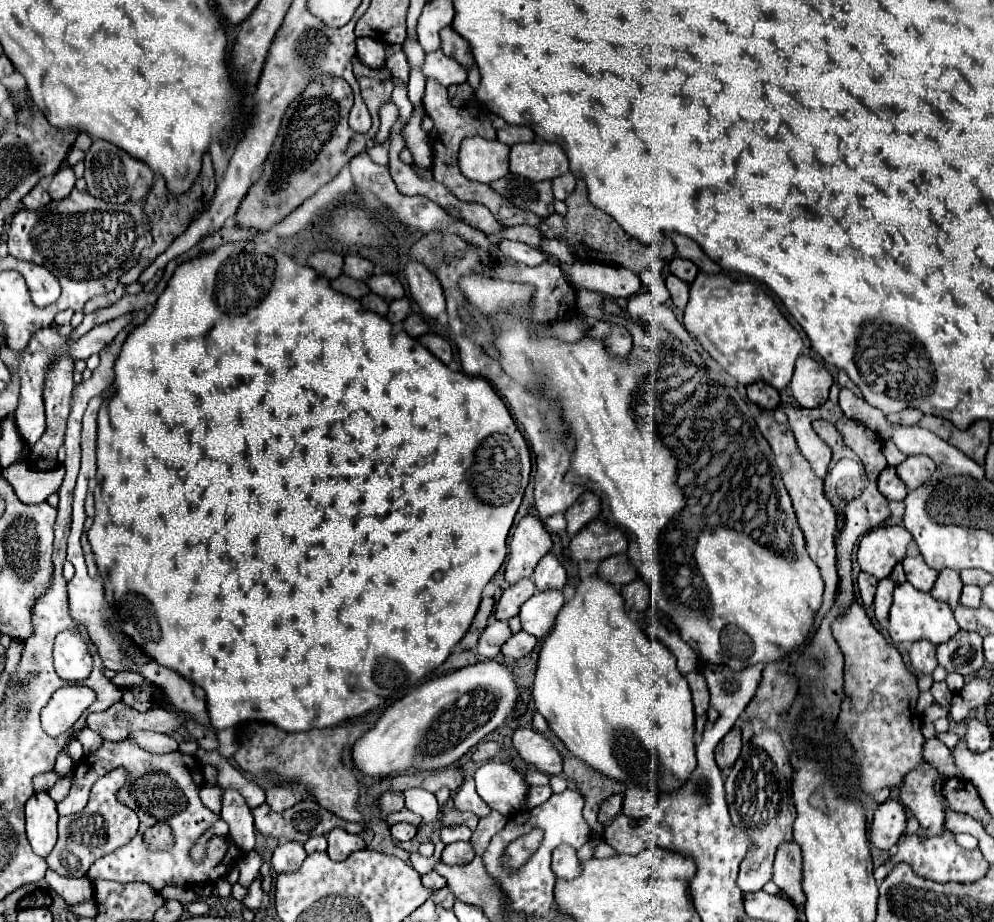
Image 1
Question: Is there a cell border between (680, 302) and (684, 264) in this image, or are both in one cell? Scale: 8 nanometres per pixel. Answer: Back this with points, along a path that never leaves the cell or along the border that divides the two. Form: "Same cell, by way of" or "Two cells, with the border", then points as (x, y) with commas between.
Two cells, with the border (668, 273), (675, 275), (676, 277), (678, 277), (678, 279), (681, 279), (683, 282), (689, 284)

